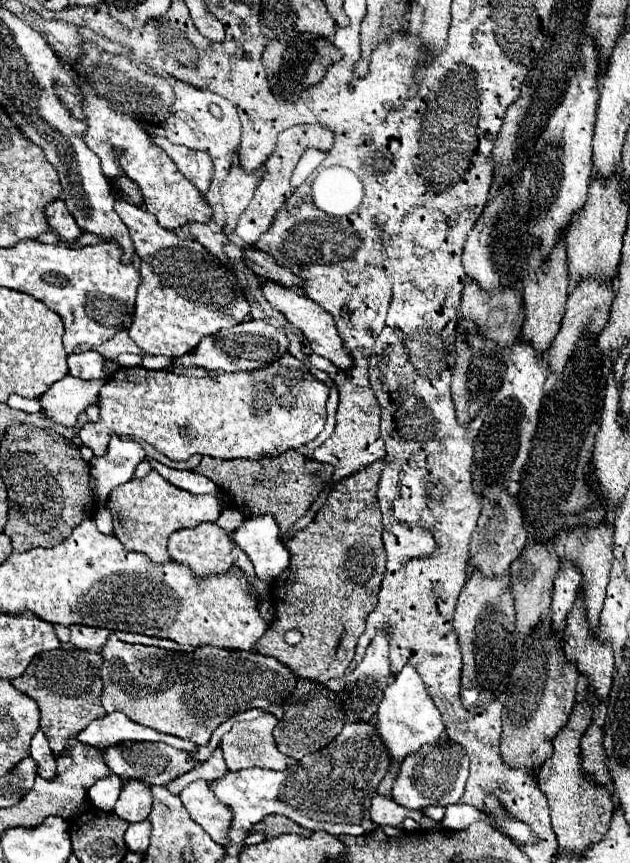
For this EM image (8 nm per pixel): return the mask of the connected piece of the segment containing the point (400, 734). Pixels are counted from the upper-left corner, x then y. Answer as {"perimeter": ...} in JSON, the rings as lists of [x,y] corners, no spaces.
{"perimeter":[[[405,665],[403,671],[395,677],[395,681],[385,689],[373,727],[375,727],[375,735],[387,747],[389,759],[395,763],[401,763],[407,755],[413,755],[415,751],[419,751],[421,745],[431,745],[441,737],[445,729],[441,723],[441,715],[433,705],[431,697],[427,695],[421,677],[415,673],[411,665],[409,667]]]}

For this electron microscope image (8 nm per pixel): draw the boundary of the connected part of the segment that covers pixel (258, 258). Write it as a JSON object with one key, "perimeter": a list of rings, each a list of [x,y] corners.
{"perimeter":[[[255,247],[245,249],[243,261],[261,279],[271,279],[285,287],[301,287],[301,279],[297,275],[293,275],[287,267],[279,267],[267,253],[263,253]]]}

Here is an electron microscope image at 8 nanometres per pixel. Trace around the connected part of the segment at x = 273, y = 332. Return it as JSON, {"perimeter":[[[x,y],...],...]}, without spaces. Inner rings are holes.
{"perimeter":[[[243,321],[227,331],[219,331],[217,335],[203,337],[195,351],[189,351],[181,357],[171,357],[171,367],[201,367],[205,371],[247,371],[259,369],[273,361],[277,361],[287,351],[289,339],[285,333],[267,321]]]}

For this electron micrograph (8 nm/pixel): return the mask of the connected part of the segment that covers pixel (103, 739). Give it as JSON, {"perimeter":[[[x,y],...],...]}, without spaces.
{"perimeter":[[[107,713],[105,717],[95,719],[93,723],[89,723],[77,735],[77,739],[81,743],[95,745],[95,747],[101,747],[101,749],[107,749],[109,745],[115,745],[115,743],[121,743],[121,741],[163,741],[171,747],[185,749],[193,759],[195,759],[195,753],[197,753],[197,747],[193,743],[183,741],[179,737],[163,735],[155,729],[145,727],[145,725],[139,725],[123,713]]]}

